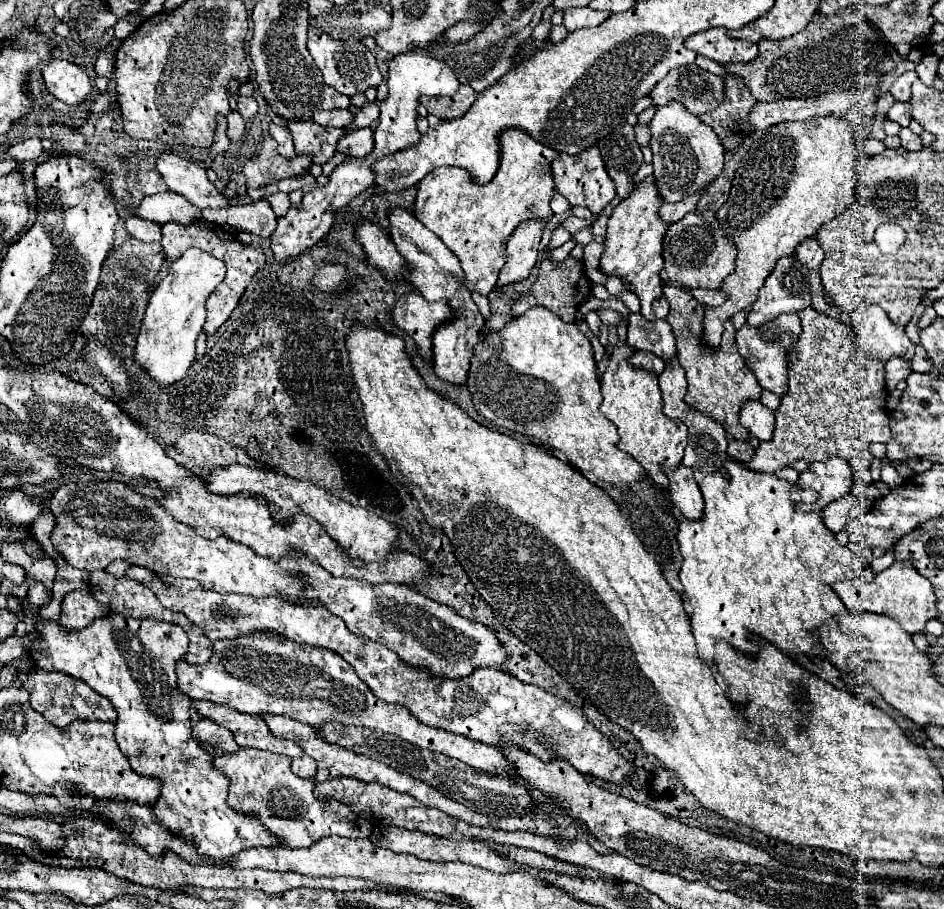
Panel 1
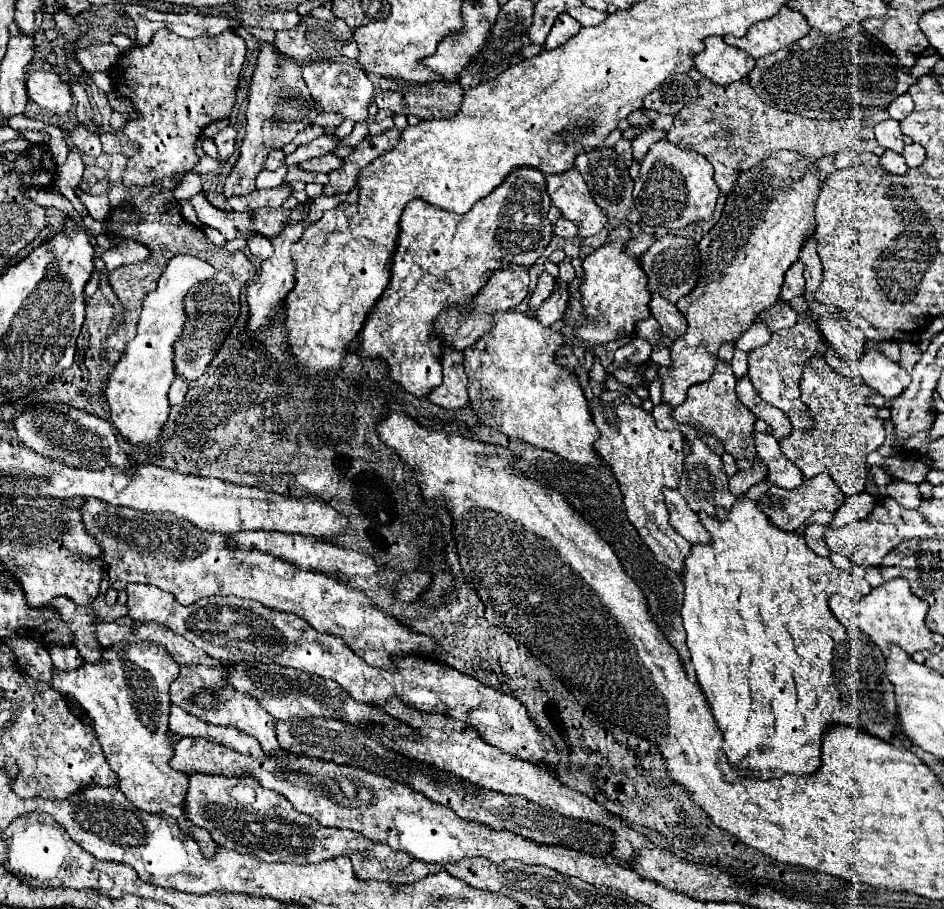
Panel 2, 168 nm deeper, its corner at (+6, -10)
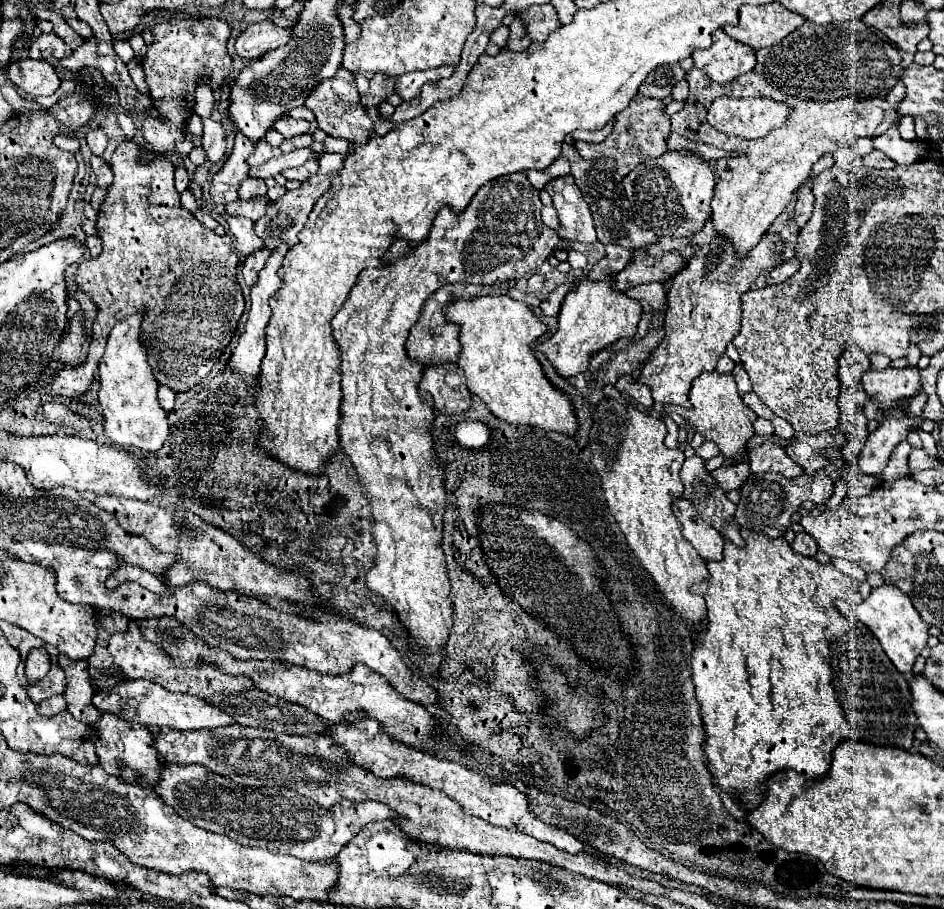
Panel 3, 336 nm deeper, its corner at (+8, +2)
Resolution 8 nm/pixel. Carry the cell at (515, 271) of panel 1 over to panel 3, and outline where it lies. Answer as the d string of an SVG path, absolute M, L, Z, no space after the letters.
M500 282L494 286L476 286L476 292L466 292L464 284L444 284L440 286L424 304L420 310L418 322L410 328L408 340L406 340L406 352L408 358L414 362L420 362L424 368L428 366L440 366L440 364L456 364L460 356L460 342L458 342L458 326L452 326L450 322L444 320L444 304L448 304L452 298L462 298L462 296L484 296L484 294L506 294L508 288L512 288L514 282Z

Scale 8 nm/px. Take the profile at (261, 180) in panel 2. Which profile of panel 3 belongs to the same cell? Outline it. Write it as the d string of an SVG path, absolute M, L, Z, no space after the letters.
M244 180L244 184L240 184L240 190L238 190L238 196L242 200L252 200L252 198L258 198L258 196L266 196L266 184L264 180Z

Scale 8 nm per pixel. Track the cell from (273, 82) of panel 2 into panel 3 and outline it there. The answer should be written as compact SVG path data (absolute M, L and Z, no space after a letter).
M236 134L234 150L212 178L210 198L216 206L226 206L238 198L238 186L248 178L246 158L252 154L252 148L256 148L254 142L250 142L244 134Z

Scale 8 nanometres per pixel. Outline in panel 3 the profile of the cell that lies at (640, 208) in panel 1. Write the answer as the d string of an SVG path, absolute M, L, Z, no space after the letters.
M582 276L578 286L568 292L562 302L558 314L558 332L554 332L546 342L538 344L538 350L544 352L544 356L556 368L556 372L560 372L562 378L586 372L590 366L590 358L598 350L608 348L620 338L632 338L636 334L636 324L642 316L640 302L628 298L622 292L614 292L612 284L612 276L608 276L604 282L592 282Z

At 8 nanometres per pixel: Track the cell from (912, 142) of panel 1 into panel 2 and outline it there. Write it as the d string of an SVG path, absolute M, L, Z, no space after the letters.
M886 150L880 156L880 166L886 168L888 172L892 172L892 174L904 174L908 170L904 156L898 154L898 152L890 152L890 150Z

